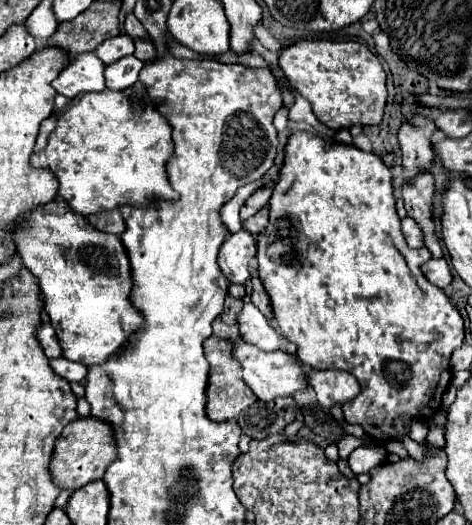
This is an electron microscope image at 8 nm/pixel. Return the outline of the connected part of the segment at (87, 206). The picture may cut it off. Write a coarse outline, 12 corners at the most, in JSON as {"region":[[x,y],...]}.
{"region":[[137,81],[43,123],[31,165],[83,215],[175,201],[169,121]]}

